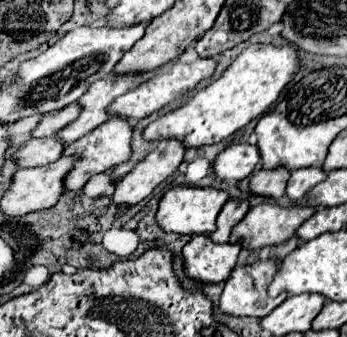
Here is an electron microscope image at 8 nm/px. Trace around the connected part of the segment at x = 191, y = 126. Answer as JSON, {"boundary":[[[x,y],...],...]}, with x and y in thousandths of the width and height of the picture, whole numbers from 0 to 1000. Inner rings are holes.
{"boundary":[[[729,131],[706,142],[620,243],[573,267],[510,326],[493,326],[441,356],[412,386],[412,409],[429,421],[499,409],[516,415],[527,439],[625,427],[660,409],[689,380],[712,374],[729,350],[746,350],[764,332],[775,332],[775,320],[787,320],[810,267],[839,243],[856,208],[862,208],[862,172],[850,136]]]}

